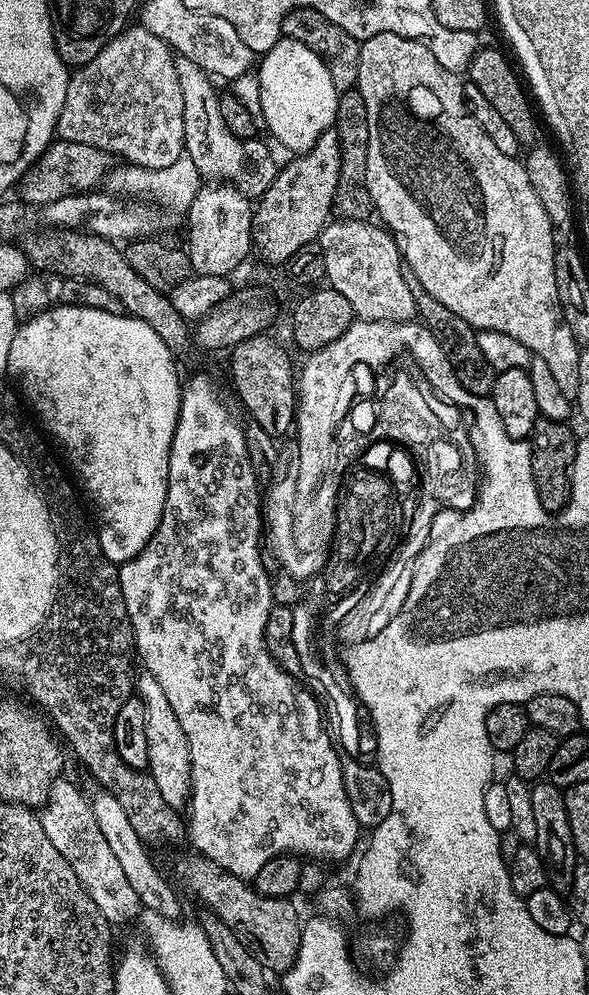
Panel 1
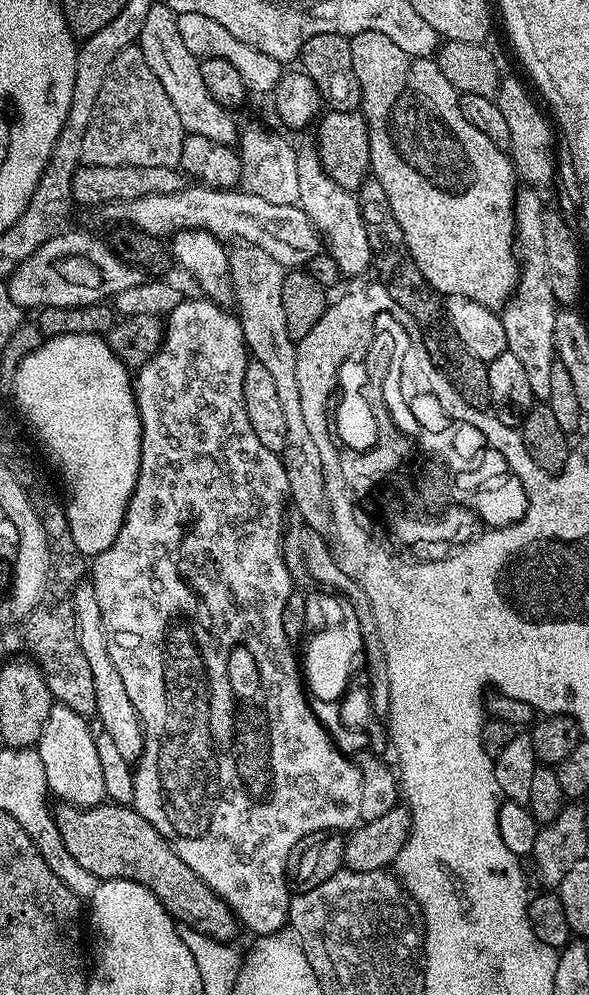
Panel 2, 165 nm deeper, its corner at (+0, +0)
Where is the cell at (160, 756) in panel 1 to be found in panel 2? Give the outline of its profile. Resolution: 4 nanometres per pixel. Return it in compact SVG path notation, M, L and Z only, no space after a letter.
M82 582L72 594L72 606L76 610L76 637L82 646L82 654L86 654L86 662L90 662L90 670L94 674L94 690L96 691L95 715L100 716L100 728L114 738L122 758L129 762L139 761L144 753L144 726L140 723L140 715L126 694L126 686L122 684L122 674L118 674L118 666L108 653L108 631L104 628L104 612L96 597L91 583Z

